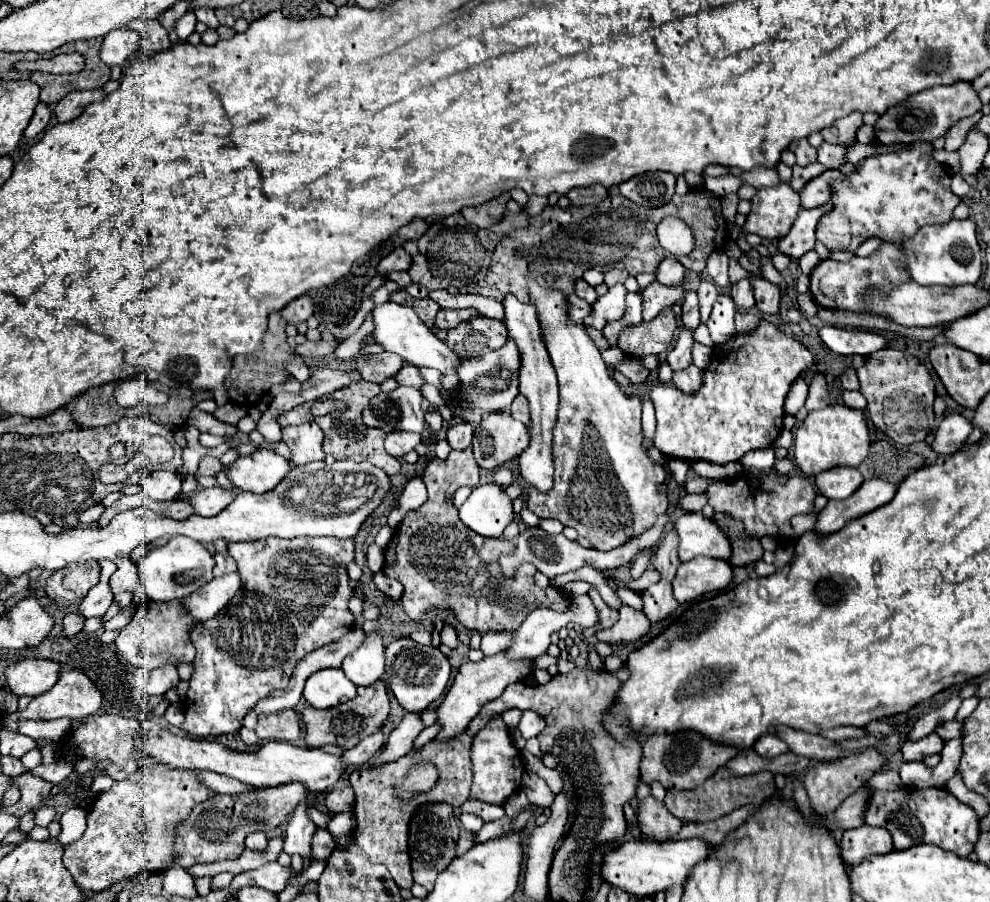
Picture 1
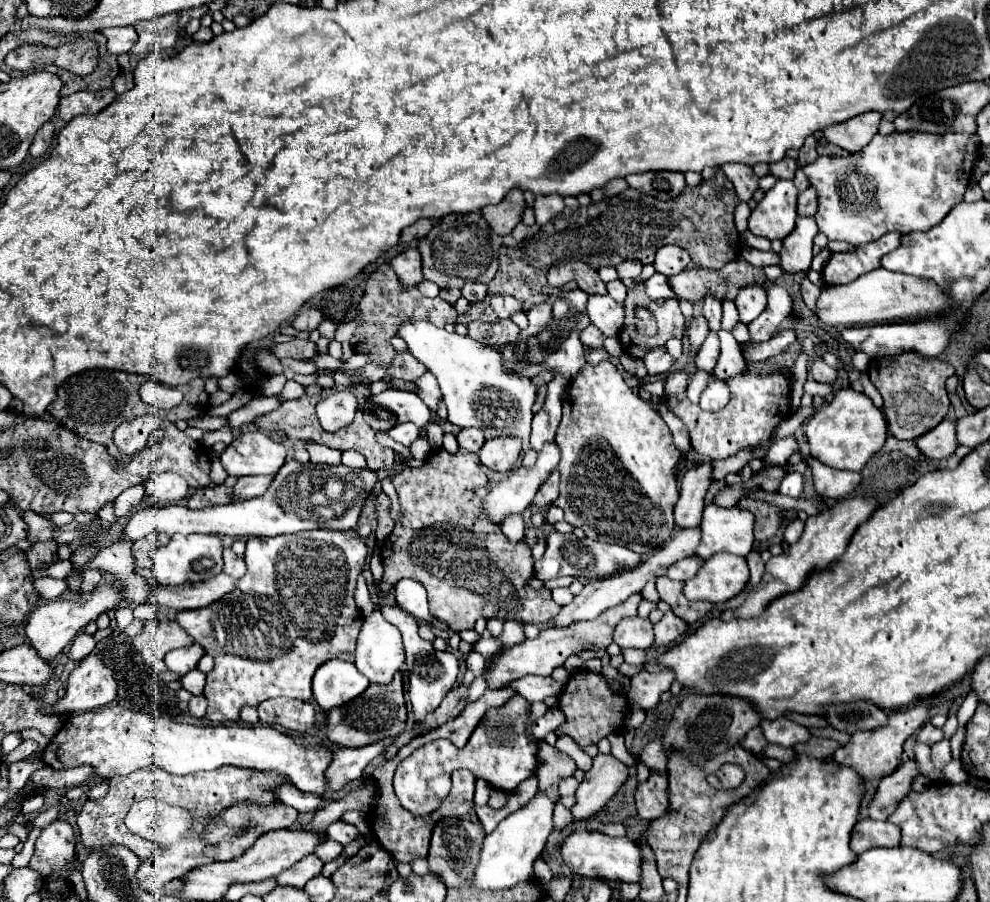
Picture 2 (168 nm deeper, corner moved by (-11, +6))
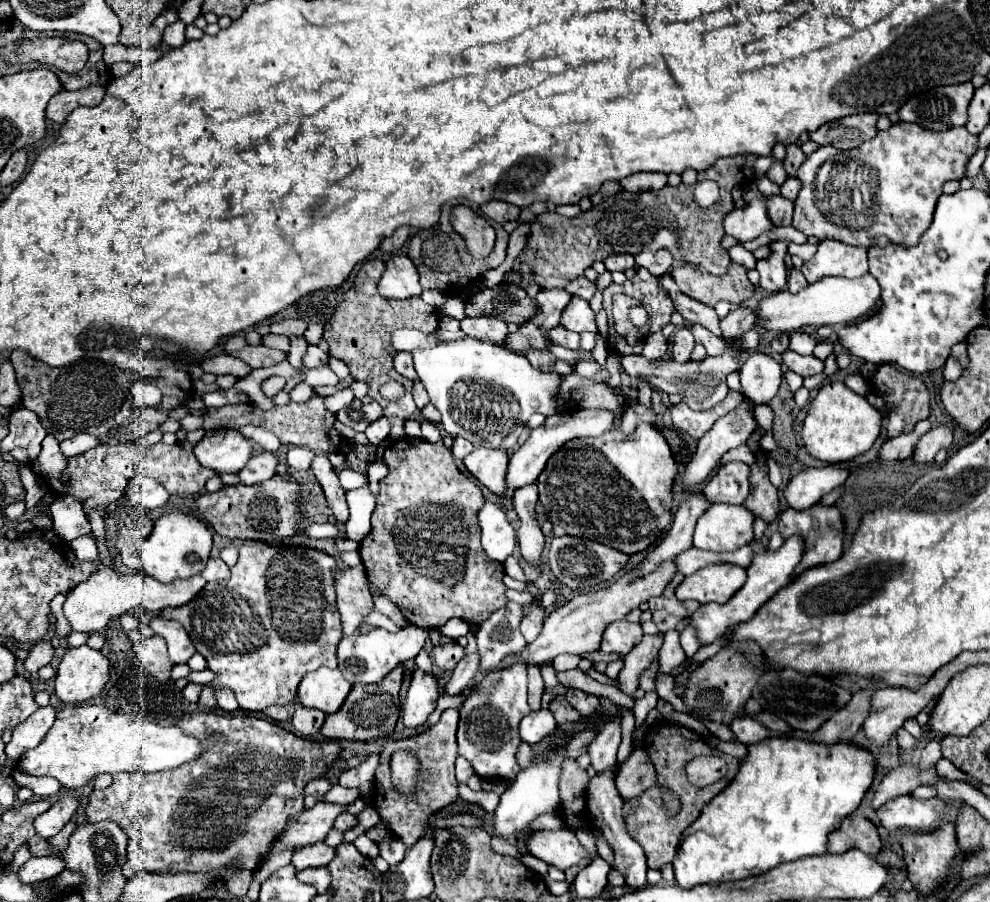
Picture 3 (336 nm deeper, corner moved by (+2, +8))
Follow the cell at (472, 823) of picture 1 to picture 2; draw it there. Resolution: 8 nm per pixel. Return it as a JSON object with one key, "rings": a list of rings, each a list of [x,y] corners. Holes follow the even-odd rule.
{"rings":[[[477,778],[477,784],[475,784],[475,804],[477,804],[477,806],[487,804],[489,792],[491,792],[491,786],[489,786],[483,778]]]}

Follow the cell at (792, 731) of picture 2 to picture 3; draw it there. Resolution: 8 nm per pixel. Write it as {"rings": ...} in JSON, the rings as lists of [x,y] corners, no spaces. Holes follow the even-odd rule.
{"rings":[[[744,716],[744,718],[734,720],[734,722],[730,724],[730,728],[732,728],[732,732],[736,734],[736,738],[738,738],[742,744],[756,744],[756,742],[760,742],[760,740],[770,738],[770,730],[768,730],[762,722],[754,720],[754,718],[750,718],[750,716]]]}

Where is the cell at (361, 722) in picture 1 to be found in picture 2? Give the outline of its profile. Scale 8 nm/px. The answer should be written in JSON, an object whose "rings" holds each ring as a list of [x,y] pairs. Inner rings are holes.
{"rings":[[[397,672],[389,684],[369,684],[369,688],[347,702],[347,706],[333,708],[327,712],[327,738],[337,746],[359,748],[385,738],[395,738],[405,730],[407,710],[403,698],[403,674]]]}

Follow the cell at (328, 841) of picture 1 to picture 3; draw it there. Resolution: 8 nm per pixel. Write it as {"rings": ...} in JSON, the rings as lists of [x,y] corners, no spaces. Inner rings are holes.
{"rings":[[[342,812],[338,818],[336,818],[336,822],[334,822],[334,830],[338,830],[338,832],[346,832],[346,830],[350,830],[352,826],[356,826],[356,816],[352,816],[352,814],[348,814],[348,812]]]}

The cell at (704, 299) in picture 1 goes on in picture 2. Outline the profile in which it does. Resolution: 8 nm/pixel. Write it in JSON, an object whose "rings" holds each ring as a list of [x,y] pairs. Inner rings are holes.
{"rings":[[[715,296],[703,300],[703,316],[707,318],[709,328],[713,332],[721,330],[721,302]]]}

